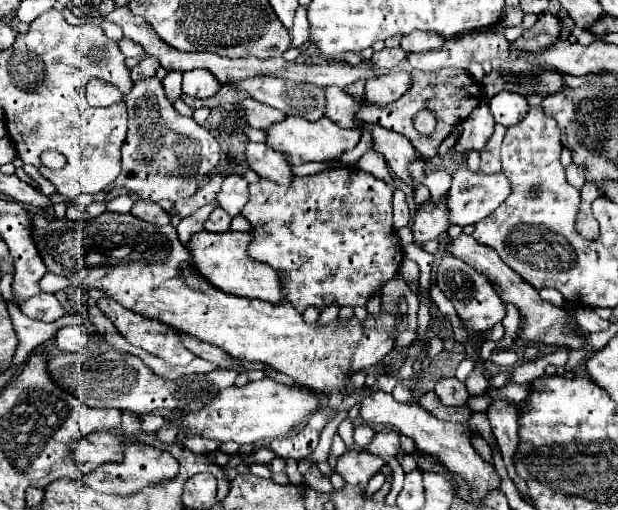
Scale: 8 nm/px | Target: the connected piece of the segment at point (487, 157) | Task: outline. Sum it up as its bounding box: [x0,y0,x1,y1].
[481,125,505,173]

